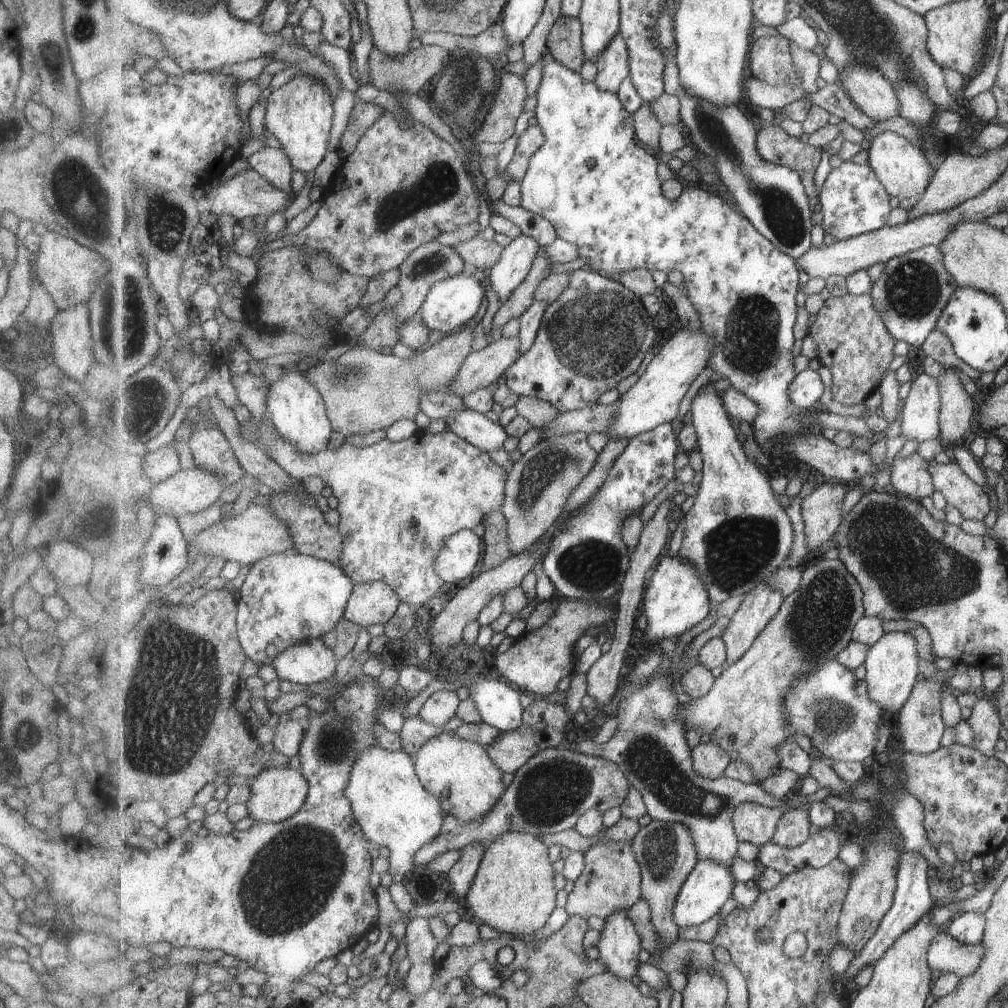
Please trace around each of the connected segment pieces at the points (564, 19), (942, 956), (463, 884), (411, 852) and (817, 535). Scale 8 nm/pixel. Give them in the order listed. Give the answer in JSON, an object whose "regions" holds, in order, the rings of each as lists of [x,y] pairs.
{"regions":[[[[561,15],[551,29],[548,52],[568,69],[580,72],[586,63],[582,42],[582,22],[577,18]]],[[[942,930],[929,948],[928,962],[933,970],[955,973],[960,978],[973,976],[985,958],[985,944],[963,944]]],[[[481,842],[465,846],[461,850],[459,862],[453,866],[448,874],[454,889],[453,893],[461,900],[465,899],[471,886],[473,886],[485,851],[485,846]]],[[[380,745],[367,748],[353,767],[345,792],[352,801],[353,812],[365,832],[365,838],[390,852],[386,872],[392,876],[412,871],[417,865],[417,851],[426,844],[433,844],[443,830],[446,813],[440,797],[421,784],[416,761],[409,753],[385,750]]],[[[827,482],[805,497],[802,506],[810,557],[837,534],[844,519],[844,516],[841,516],[841,507],[848,490],[850,485],[845,483]]]]}

